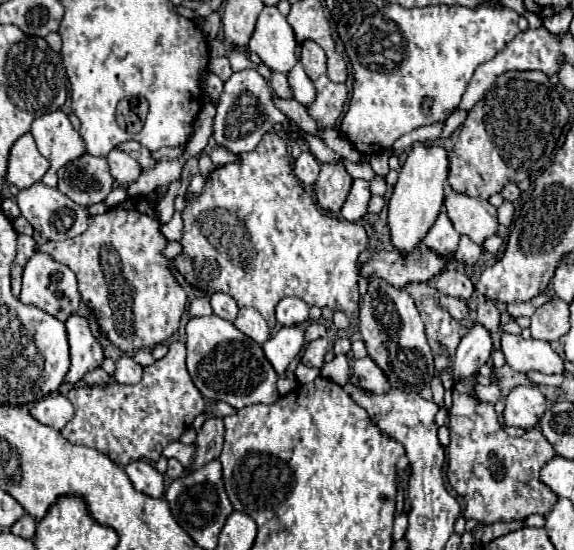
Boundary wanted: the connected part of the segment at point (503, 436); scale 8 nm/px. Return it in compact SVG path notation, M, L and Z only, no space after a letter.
M454 390L446 478L466 504L466 520L474 518L480 524L492 524L524 520L530 514L546 516L558 502L558 496L540 482L540 468L554 456L554 448L540 428L530 428L520 438L512 438L502 430L492 404Z

